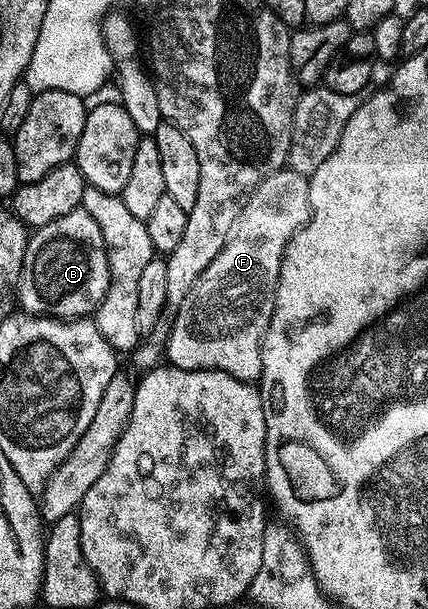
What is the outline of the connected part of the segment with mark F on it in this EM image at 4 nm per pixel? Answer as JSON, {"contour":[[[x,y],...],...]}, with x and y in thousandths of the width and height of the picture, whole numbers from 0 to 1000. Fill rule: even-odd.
{"contour":[[[678,274],[631,284],[596,309],[596,317],[572,333],[540,389],[516,406],[516,419],[470,445],[470,458],[451,465],[451,478],[407,509],[409,529],[400,548],[386,553],[386,586],[418,606],[495,606],[526,609],[565,626],[603,627],[614,594],[614,552],[643,509],[643,486],[652,470],[652,447],[661,414],[687,396],[701,376],[727,361],[724,296]]]}

